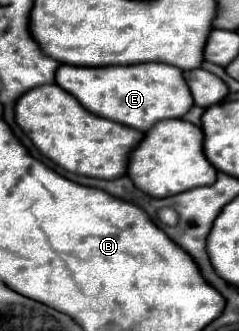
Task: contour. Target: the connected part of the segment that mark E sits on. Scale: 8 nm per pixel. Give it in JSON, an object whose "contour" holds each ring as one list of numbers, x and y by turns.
{"contour":[[140,63,140,65,110,65,110,67,74,67,74,65,60,65,56,71,56,83,74,95,88,111,94,115,106,117,110,121,118,121,122,125,148,131,156,121,162,119,180,119,184,117,194,99,190,99,190,89,186,87,186,79,182,69,166,65,166,63]]}

